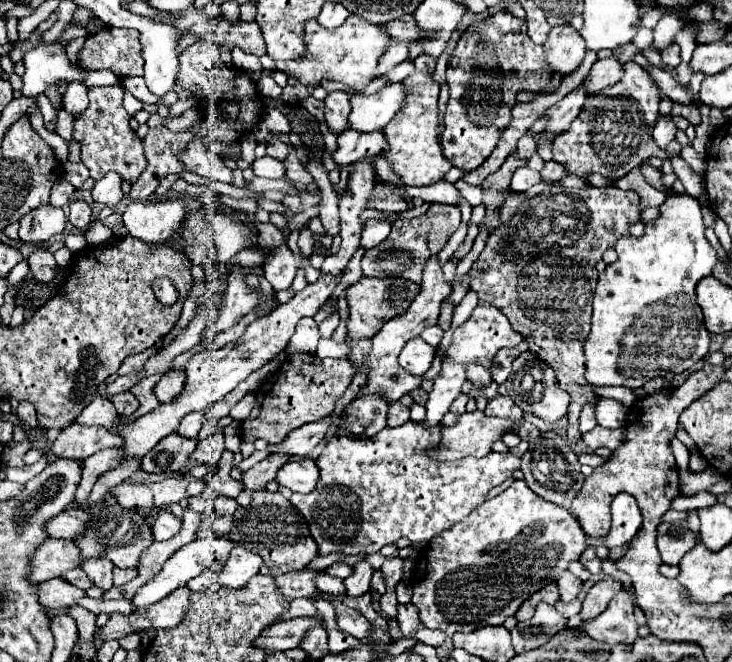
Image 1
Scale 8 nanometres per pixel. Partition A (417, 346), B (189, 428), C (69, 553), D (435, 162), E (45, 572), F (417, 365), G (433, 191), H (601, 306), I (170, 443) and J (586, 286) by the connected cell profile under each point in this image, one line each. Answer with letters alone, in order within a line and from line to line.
A F
B
C E
D
G
H
I
J

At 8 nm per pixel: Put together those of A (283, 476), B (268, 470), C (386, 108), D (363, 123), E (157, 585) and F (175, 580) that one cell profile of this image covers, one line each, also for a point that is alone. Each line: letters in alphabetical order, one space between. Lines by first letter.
A
B
C D
E F

